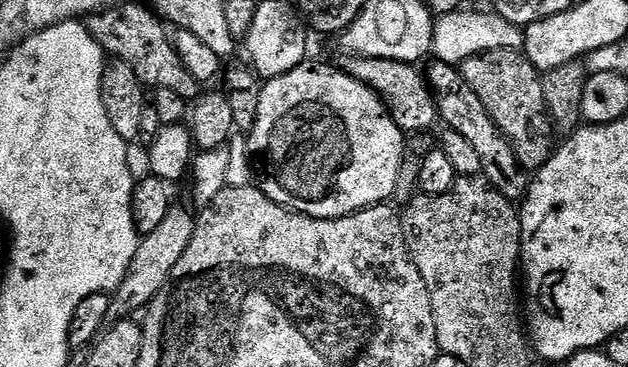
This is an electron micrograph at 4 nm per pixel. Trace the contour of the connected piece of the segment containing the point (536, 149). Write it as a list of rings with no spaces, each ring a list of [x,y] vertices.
[[[498,49],[495,52],[468,58],[461,63],[460,71],[462,77],[468,82],[468,86],[472,86],[476,98],[480,98],[480,102],[484,102],[486,112],[494,119],[496,126],[504,133],[506,139],[514,145],[514,152],[518,156],[519,165],[526,170],[543,168],[552,155],[552,144],[550,148],[549,142],[546,141],[550,132],[552,133],[552,121],[546,110],[544,86],[539,68],[521,51]]]

